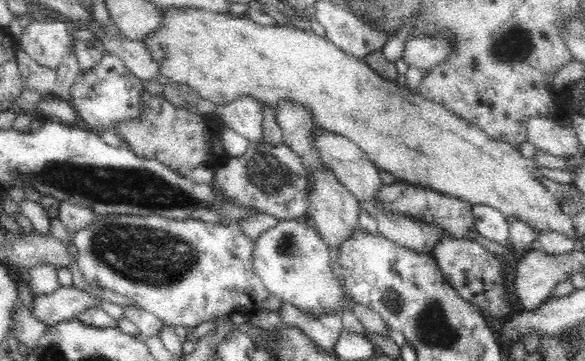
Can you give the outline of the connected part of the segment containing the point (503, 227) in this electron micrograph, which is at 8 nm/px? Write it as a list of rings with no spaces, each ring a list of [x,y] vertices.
[[[489,206],[475,208],[474,225],[482,237],[486,237],[502,247],[508,247],[510,226],[507,218],[501,215],[500,211]]]

